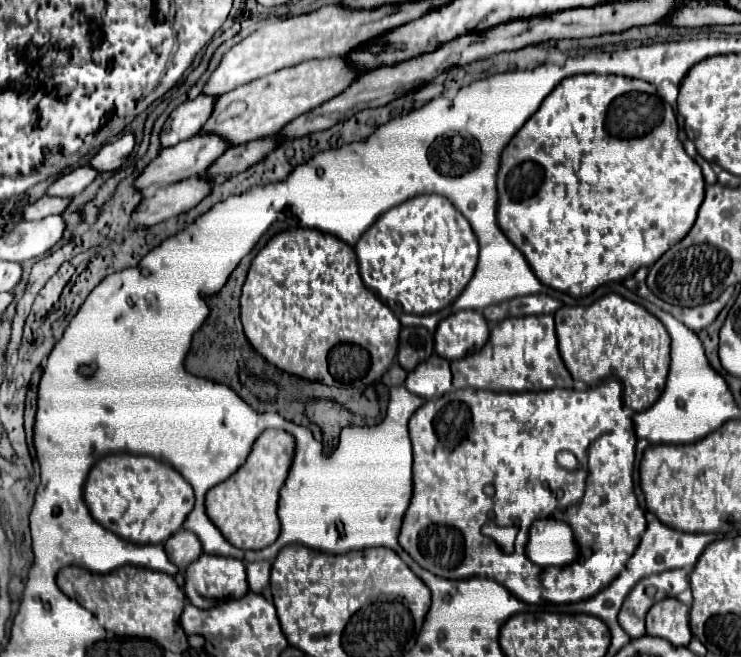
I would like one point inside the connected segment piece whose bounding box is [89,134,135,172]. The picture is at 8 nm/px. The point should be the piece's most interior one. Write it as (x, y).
(111, 156)

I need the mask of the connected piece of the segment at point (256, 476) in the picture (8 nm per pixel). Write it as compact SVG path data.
M265 430L253 444L243 466L225 482L213 486L205 496L209 520L221 534L241 550L259 550L273 544L279 536L277 500L293 460L295 440L285 430Z

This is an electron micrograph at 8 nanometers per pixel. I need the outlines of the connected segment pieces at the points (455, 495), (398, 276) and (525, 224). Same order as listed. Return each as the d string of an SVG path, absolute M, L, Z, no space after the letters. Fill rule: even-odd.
M617 380L587 390L551 388L519 394L473 388L453 390L437 400L427 400L411 416L409 436L413 444L415 486L399 532L399 544L421 568L435 576L463 580L487 574L497 576L499 584L527 604L579 602L595 596L619 576L647 528L645 514L633 492L637 436L631 410L625 410ZM563 450L577 456L582 466L579 470L569 472L557 464L555 456ZM543 518L557 518L573 528L581 548L573 568L537 568L537 564L525 560L529 528L535 520ZM485 522L519 528L517 550L511 556L505 556L491 538L481 534Z
M421 194L391 208L355 246L365 286L395 314L397 304L405 314L431 314L453 304L475 272L477 252L479 242L465 216L437 194Z
M577 74L557 84L557 88L545 98L545 104L541 104L541 108L525 122L525 126L505 146L501 156L501 168L497 174L497 190L499 190L497 220L503 234L515 244L515 248L521 250L521 254L527 258L529 266L533 268L535 276L545 286L567 292L577 298L591 294L595 288L599 288L605 282L627 278L635 274L641 266L653 266L671 246L675 246L695 224L697 210L705 198L705 180L699 164L693 158L689 158L677 136L677 120L673 108L663 98L657 96L651 84L623 76Z

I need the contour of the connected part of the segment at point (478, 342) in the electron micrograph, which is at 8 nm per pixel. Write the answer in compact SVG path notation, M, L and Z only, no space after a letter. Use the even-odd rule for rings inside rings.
M457 312L439 322L435 332L435 352L445 360L457 360L447 356L469 356L469 352L479 352L489 338L489 328L481 312Z

